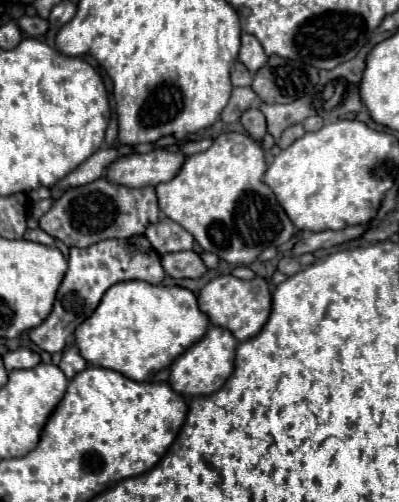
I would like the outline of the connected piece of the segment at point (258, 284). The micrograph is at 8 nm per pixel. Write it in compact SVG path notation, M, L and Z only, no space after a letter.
M217 276L215 280L203 286L197 300L201 312L209 316L209 322L213 326L229 330L239 342L255 336L263 328L271 312L271 292L267 282L259 276L255 276L253 280L239 280L235 276Z

